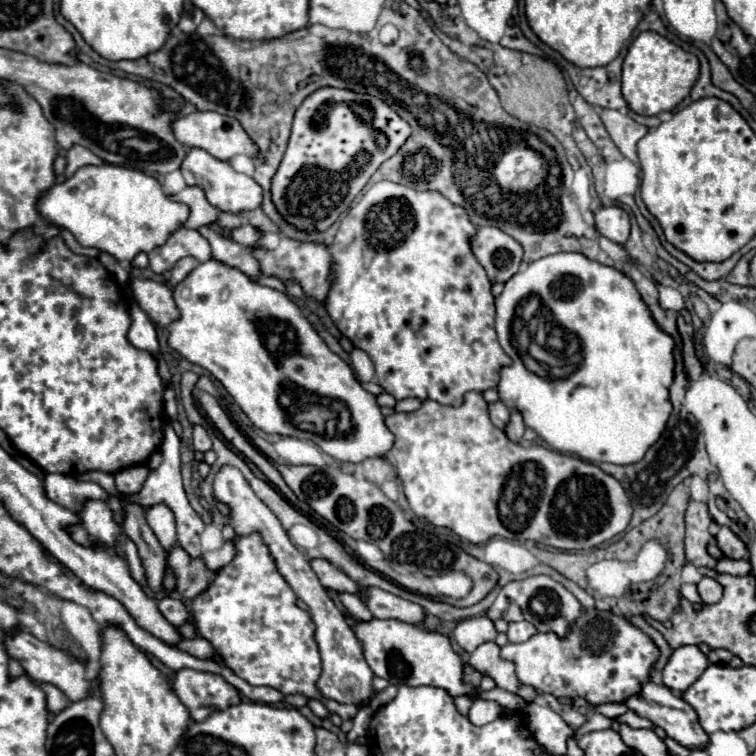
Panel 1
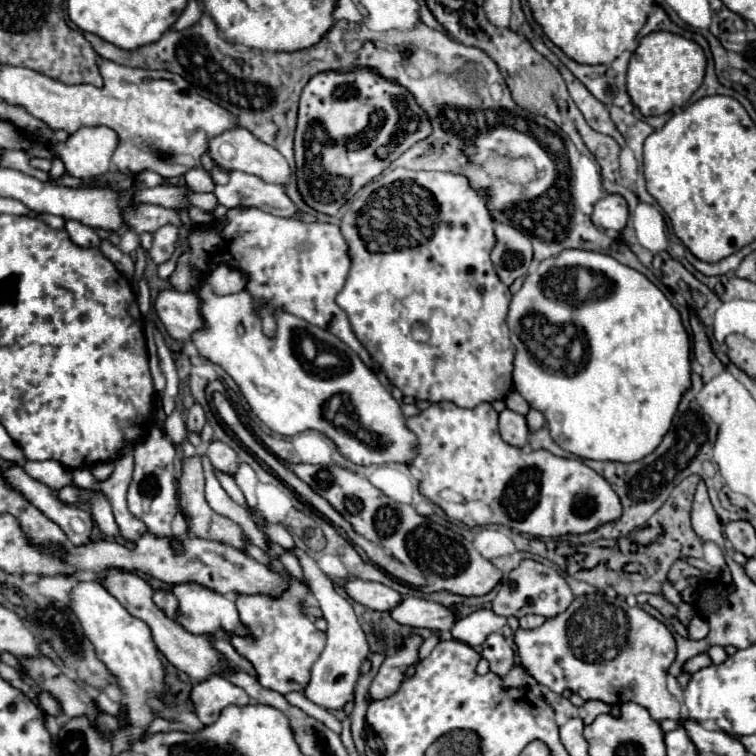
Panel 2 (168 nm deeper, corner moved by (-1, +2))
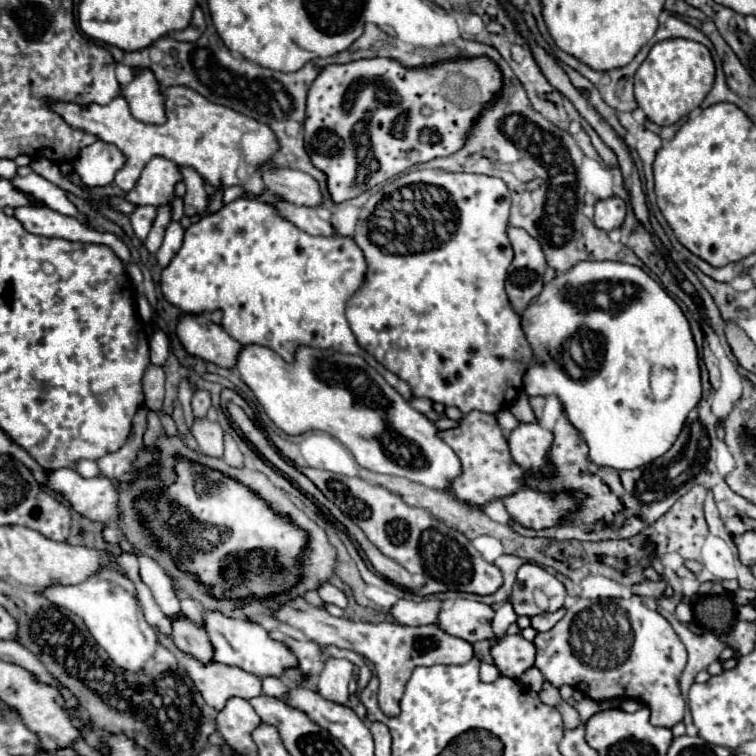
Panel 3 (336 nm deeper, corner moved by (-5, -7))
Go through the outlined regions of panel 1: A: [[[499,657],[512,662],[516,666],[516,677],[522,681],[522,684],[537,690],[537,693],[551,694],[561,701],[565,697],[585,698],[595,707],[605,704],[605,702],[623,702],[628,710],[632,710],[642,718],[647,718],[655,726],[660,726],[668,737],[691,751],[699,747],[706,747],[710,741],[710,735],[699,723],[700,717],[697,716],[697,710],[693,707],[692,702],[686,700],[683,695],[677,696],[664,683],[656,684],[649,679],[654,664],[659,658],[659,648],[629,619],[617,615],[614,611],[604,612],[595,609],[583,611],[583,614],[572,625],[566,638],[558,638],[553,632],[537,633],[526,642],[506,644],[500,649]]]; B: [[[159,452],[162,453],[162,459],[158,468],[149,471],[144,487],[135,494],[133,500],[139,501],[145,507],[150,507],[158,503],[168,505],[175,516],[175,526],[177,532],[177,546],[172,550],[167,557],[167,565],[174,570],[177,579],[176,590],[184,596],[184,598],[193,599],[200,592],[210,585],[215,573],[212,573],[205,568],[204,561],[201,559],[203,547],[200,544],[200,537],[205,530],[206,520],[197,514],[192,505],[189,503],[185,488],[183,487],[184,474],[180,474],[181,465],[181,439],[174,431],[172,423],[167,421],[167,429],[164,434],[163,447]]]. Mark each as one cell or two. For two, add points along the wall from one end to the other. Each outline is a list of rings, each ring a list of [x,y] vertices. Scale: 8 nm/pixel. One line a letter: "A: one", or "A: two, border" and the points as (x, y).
A: two, border (649, 679), (639, 687), (637, 692), (630, 695), (623, 702)
B: two, border (177, 545), (191, 557), (200, 559)

